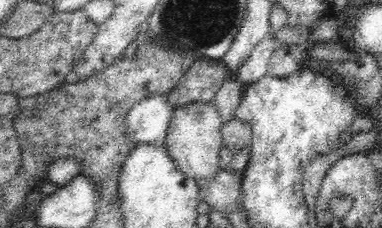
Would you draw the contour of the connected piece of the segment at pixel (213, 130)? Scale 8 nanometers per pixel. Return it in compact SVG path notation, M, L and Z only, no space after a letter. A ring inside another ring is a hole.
M190 102L173 109L164 145L170 157L174 159L176 167L197 183L212 178L221 169L218 162L220 162L220 148L223 144L222 125L220 113L213 102Z

